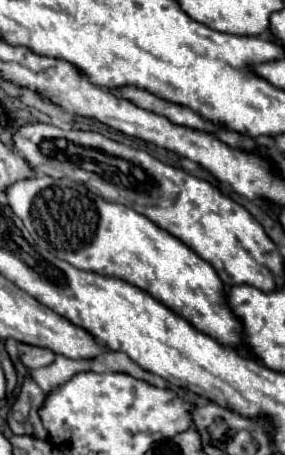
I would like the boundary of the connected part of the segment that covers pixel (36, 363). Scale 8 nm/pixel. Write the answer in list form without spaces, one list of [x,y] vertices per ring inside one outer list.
[[[18,343],[18,353],[20,353],[20,361],[28,369],[40,369],[40,367],[50,365],[54,361],[54,353],[44,347],[32,347],[26,343]]]

